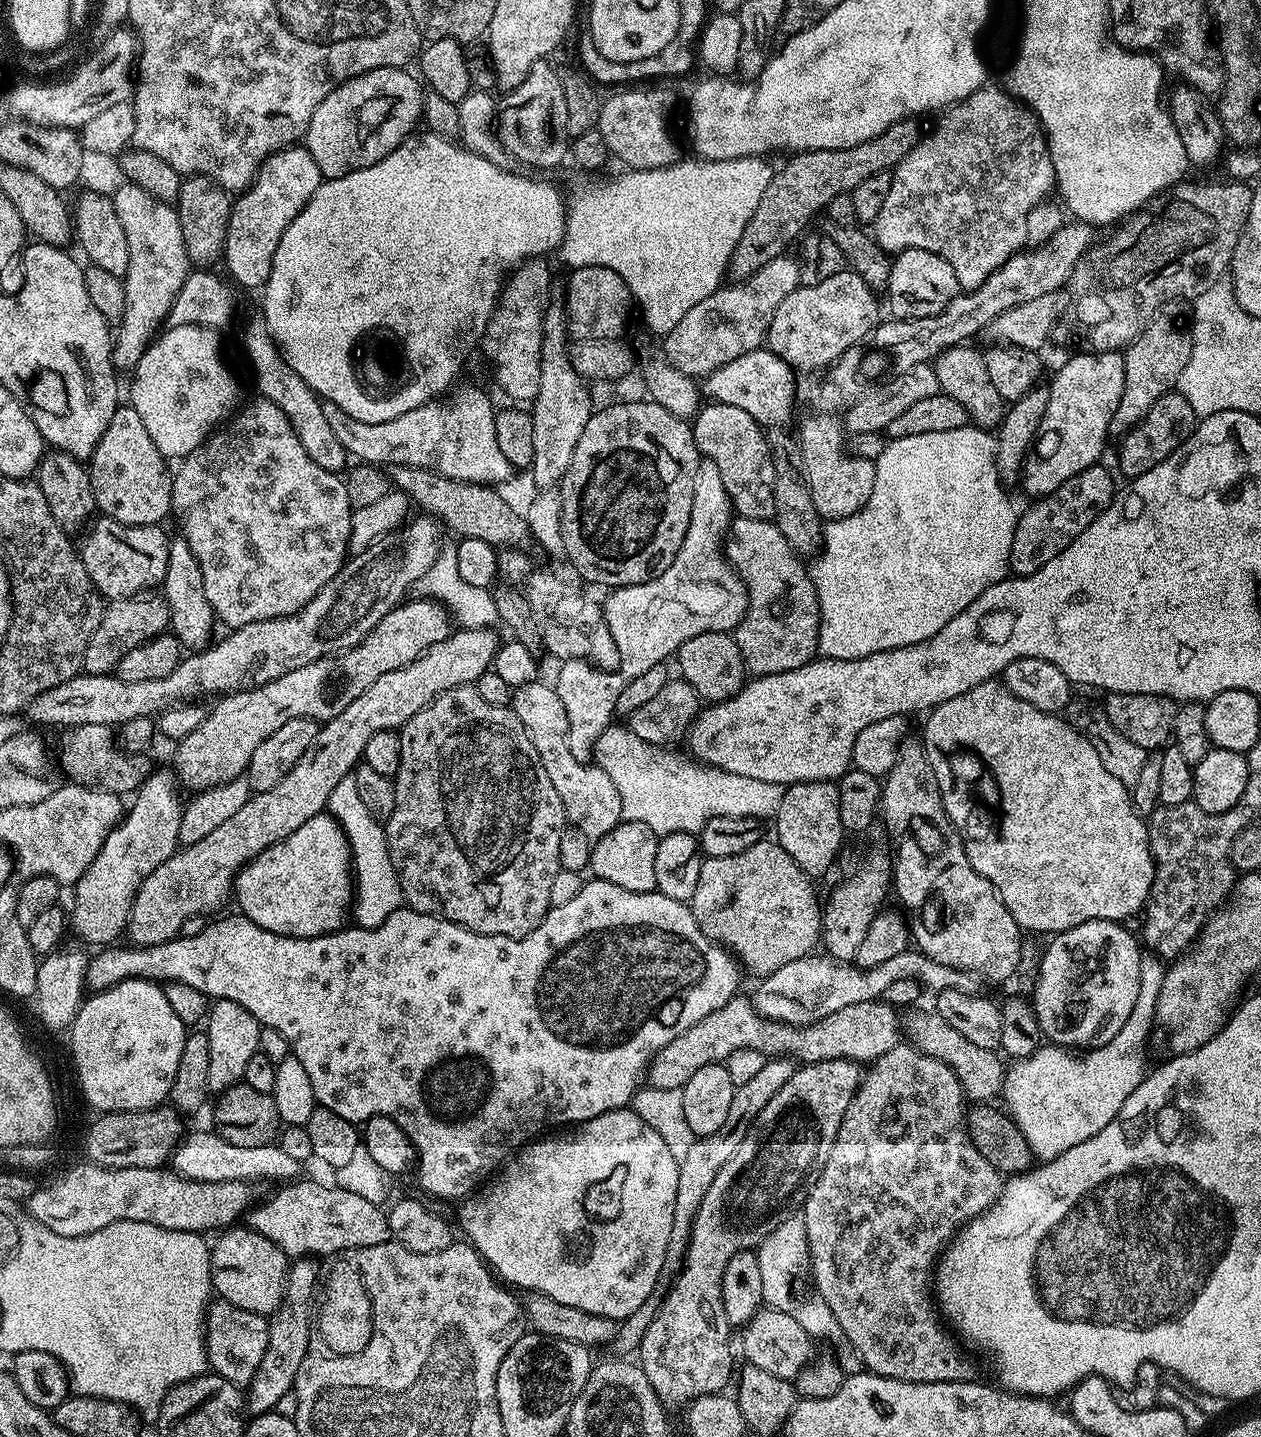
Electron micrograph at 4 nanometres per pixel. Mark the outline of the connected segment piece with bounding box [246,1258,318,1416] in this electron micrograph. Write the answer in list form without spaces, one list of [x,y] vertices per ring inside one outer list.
[[[296,1258],[291,1261],[288,1278],[284,1281],[284,1297],[278,1310],[268,1320],[266,1354],[262,1354],[262,1363],[252,1381],[246,1385],[246,1408],[252,1416],[273,1411],[279,1399],[296,1387],[298,1370],[302,1370],[306,1350],[310,1346],[314,1297],[318,1292],[316,1264],[317,1261],[312,1258]]]

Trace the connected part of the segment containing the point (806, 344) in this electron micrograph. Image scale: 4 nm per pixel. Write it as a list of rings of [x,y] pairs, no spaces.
[[[851,270],[834,274],[834,278],[826,278],[826,282],[814,286],[796,288],[774,310],[766,347],[797,373],[823,373],[831,369],[846,349],[869,336],[881,323],[882,304],[876,301],[876,296],[874,289]]]

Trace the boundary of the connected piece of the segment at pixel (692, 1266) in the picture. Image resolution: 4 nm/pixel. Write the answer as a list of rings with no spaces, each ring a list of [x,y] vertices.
[[[823,1060],[797,1067],[790,1082],[766,1102],[766,1110],[758,1114],[752,1129],[746,1138],[742,1138],[742,1146],[734,1150],[734,1158],[730,1158],[730,1162],[718,1170],[718,1178],[710,1182],[710,1190],[706,1190],[690,1230],[684,1263],[675,1273],[672,1289],[663,1293],[654,1322],[646,1326],[646,1334],[638,1349],[639,1366],[665,1406],[687,1406],[700,1396],[715,1396],[723,1393],[727,1384],[729,1387],[734,1376],[734,1340],[728,1337],[730,1325],[722,1302],[722,1274],[726,1274],[726,1262],[730,1262],[734,1254],[759,1248],[766,1236],[787,1216],[793,1215],[795,1208],[792,1207],[795,1204],[797,1207],[798,1201],[803,1202],[810,1194],[818,1182],[818,1174],[822,1174],[822,1166],[826,1166],[826,1158],[830,1158],[830,1146],[834,1146],[838,1126],[842,1126],[842,1118],[861,1079],[861,1065],[854,1060]]]

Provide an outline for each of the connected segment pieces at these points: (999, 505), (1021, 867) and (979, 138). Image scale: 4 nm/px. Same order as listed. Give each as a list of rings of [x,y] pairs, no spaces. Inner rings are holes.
[[[969,426],[958,430],[945,430],[939,434],[914,434],[911,438],[888,440],[882,454],[874,462],[876,477],[874,490],[858,514],[850,518],[829,520],[824,525],[824,543],[820,545],[818,555],[811,561],[810,575],[816,588],[816,597],[820,607],[820,633],[818,634],[818,652],[821,657],[830,660],[857,660],[870,654],[894,650],[902,646],[914,646],[934,638],[950,618],[962,614],[982,590],[994,586],[1009,575],[1010,546],[1014,546],[1014,530],[1018,519],[1018,508],[1012,505],[1007,496],[1006,485],[1000,478],[996,465],[996,438],[991,431]]]
[[[999,679],[983,680],[978,686],[974,686],[974,690],[966,690],[966,694],[958,694],[958,698],[950,698],[950,702],[942,702],[937,708],[933,708],[927,713],[926,719],[928,719],[928,721],[924,724],[924,732],[922,731],[926,758],[930,758],[930,766],[934,770],[934,778],[938,778],[938,790],[940,791],[940,797],[944,803],[946,814],[957,832],[960,833],[960,838],[964,842],[966,858],[970,858],[970,866],[974,866],[974,870],[978,874],[982,874],[982,878],[986,878],[991,882],[994,886],[994,890],[1002,898],[1006,910],[1010,910],[1010,914],[1014,914],[1014,922],[1018,922],[1025,933],[1048,932],[1047,934],[1055,934],[1070,930],[1074,926],[1082,926],[1082,922],[1090,922],[1091,920],[1114,920],[1117,922],[1124,922],[1127,921],[1127,916],[1132,916],[1135,912],[1137,915],[1137,913],[1143,909],[1145,902],[1148,901],[1150,886],[1154,882],[1154,864],[1148,846],[1148,825],[1145,817],[1139,816],[1134,810],[1130,789],[1126,786],[1122,786],[1122,782],[1118,782],[1118,778],[1114,778],[1114,774],[1110,774],[1110,770],[1106,770],[1106,765],[1102,763],[1102,758],[1098,758],[1098,750],[1094,750],[1094,746],[1090,746],[1088,739],[1086,739],[1075,726],[1059,715],[1050,712],[1040,712],[1034,706],[1030,706],[1030,702],[1022,702],[1022,698],[1015,696]]]
[[[991,86],[982,87],[974,94],[970,94],[966,99],[960,101],[959,104],[951,105],[941,115],[945,116],[933,126],[932,133],[929,136],[928,133],[921,135],[918,146],[914,146],[914,150],[910,150],[910,154],[906,154],[906,158],[902,158],[902,162],[898,162],[895,168],[891,169],[892,181],[890,182],[890,194],[886,198],[885,204],[882,205],[882,211],[880,211],[878,218],[874,222],[876,243],[885,252],[895,254],[904,252],[908,248],[930,250],[934,254],[946,258],[946,262],[950,262],[950,266],[954,266],[954,274],[958,278],[961,289],[964,290],[982,286],[982,282],[986,282],[986,278],[990,278],[990,274],[997,272],[1008,259],[1015,256],[1017,252],[1025,247],[1026,216],[1036,206],[1045,203],[1051,197],[1048,195],[1053,195],[1056,187],[1054,162],[1050,158],[1048,139],[1044,136],[1044,130],[1040,127],[1040,121],[1011,92],[1005,90],[1003,87],[1000,88],[991,88]]]

